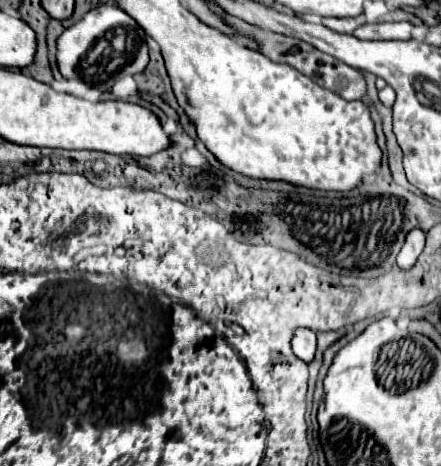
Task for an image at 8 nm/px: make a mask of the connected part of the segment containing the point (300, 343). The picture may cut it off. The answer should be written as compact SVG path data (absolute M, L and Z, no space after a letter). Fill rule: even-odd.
M295 328L293 338L291 338L291 348L301 360L305 360L305 362L313 360L315 344L317 344L317 338L315 338L313 330L309 330L309 328Z

